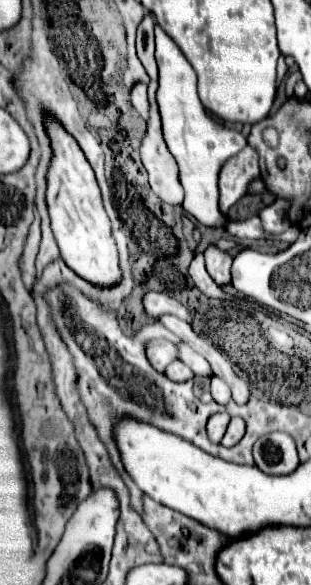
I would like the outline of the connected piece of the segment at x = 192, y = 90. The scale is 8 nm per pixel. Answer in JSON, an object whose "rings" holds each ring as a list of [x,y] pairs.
{"rings":[[[155,25],[155,59],[159,65],[157,103],[163,121],[163,137],[179,165],[181,185],[185,187],[183,209],[205,227],[225,229],[227,217],[221,213],[217,205],[217,173],[229,157],[233,157],[247,145],[247,139],[239,131],[215,123],[205,113],[197,97],[197,75],[191,63],[159,25]]]}

